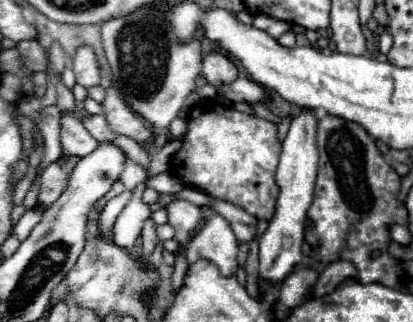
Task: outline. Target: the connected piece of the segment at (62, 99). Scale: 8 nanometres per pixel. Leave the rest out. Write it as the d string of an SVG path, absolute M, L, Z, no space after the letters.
M61 75L58 77L58 83L56 86L57 90L57 103L59 110L61 112L71 112L73 113L75 107L75 99L73 93L68 88L63 86L63 82L61 80Z

